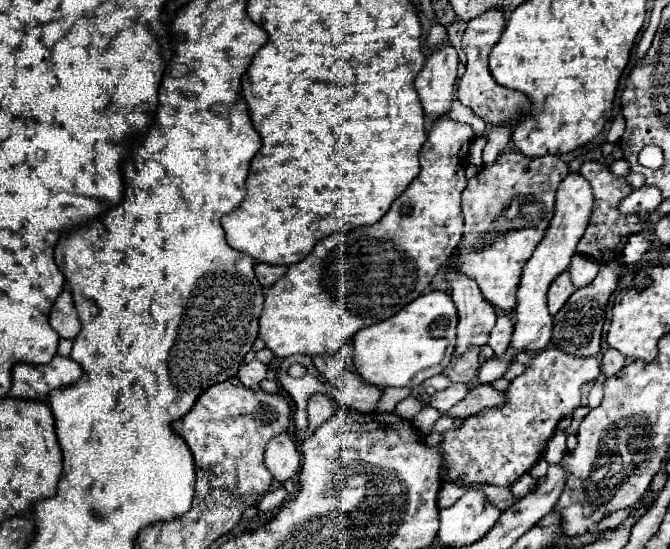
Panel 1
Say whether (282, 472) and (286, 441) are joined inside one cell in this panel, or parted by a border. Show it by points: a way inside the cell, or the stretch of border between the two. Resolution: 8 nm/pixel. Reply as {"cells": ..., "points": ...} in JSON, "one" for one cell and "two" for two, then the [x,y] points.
{"cells":"one","points":[[279,469]]}

